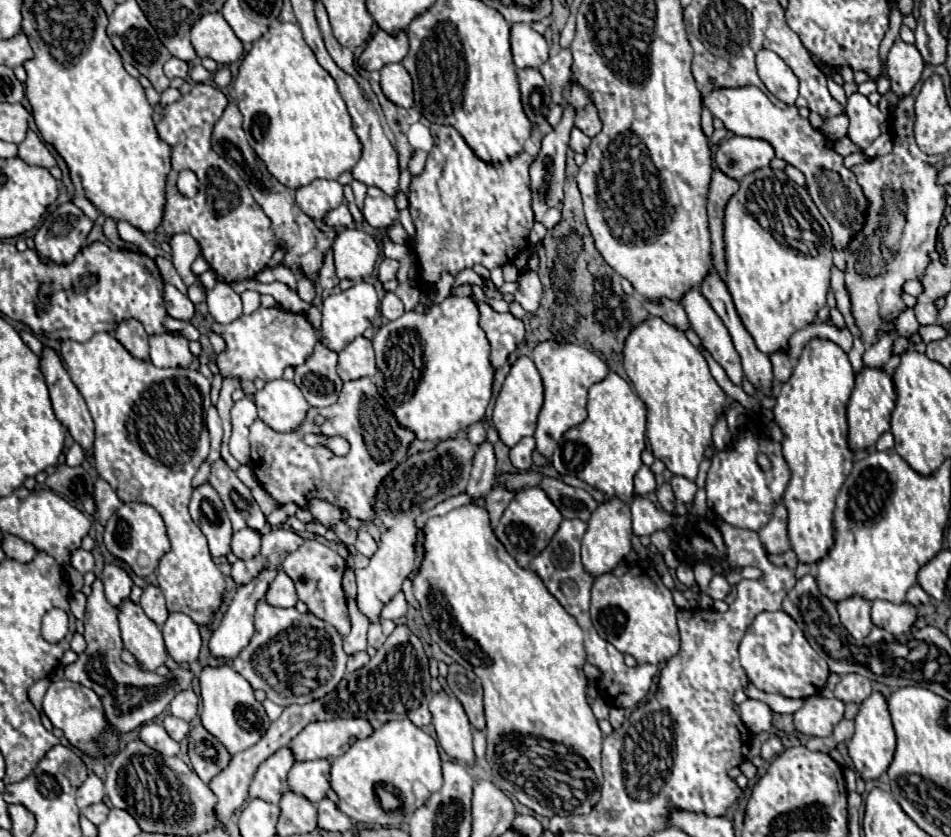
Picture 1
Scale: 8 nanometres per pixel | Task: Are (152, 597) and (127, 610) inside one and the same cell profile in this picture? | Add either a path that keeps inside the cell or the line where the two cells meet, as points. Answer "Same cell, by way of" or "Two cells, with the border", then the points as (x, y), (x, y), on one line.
Two cells, with the border (139, 602), (146, 615), (161, 628)

